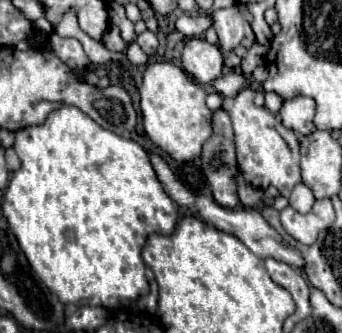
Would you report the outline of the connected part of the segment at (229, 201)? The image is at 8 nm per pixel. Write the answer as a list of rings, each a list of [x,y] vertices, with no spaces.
[[[226,110],[214,112],[212,136],[202,150],[202,168],[210,182],[214,200],[224,208],[236,208],[236,156],[234,156],[234,132]]]

